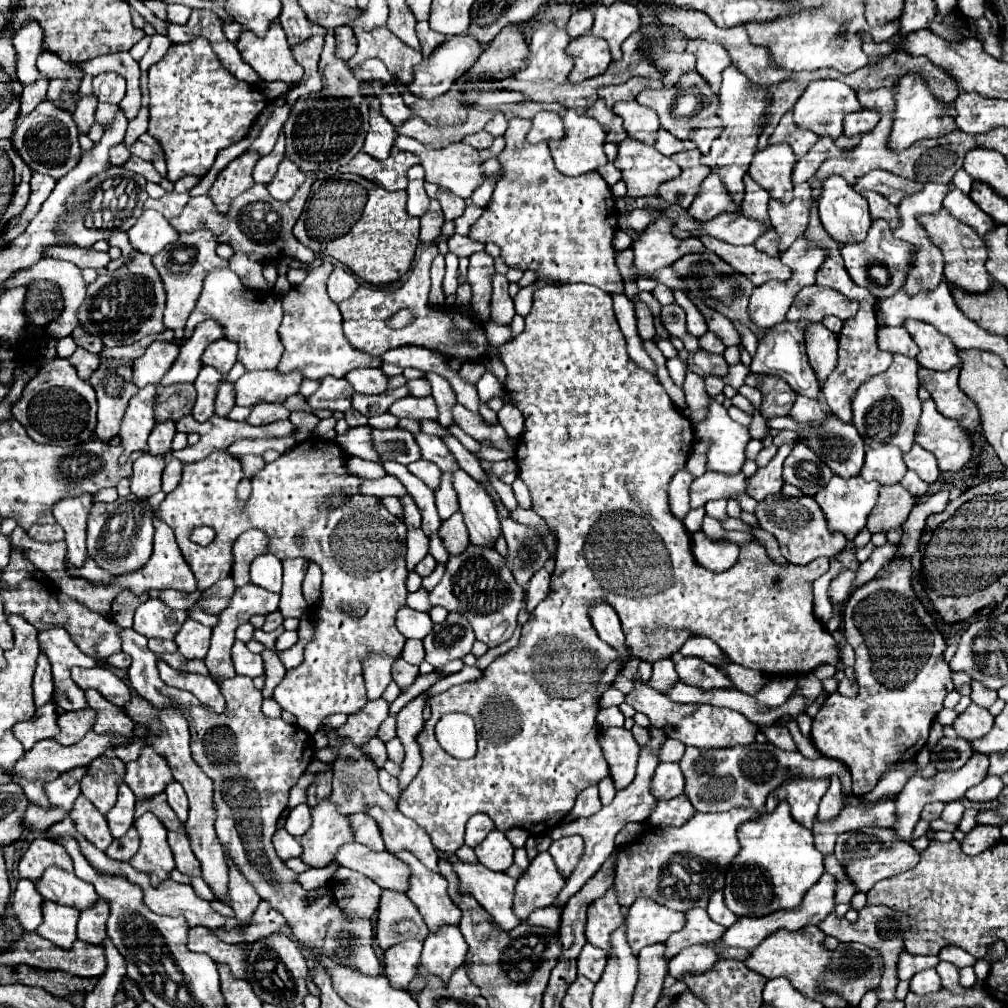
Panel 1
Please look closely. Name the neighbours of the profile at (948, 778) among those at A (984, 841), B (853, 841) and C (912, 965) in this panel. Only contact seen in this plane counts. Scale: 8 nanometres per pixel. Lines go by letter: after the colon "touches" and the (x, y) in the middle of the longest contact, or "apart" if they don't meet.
A: apart
B: touches (899, 836)
C: apart

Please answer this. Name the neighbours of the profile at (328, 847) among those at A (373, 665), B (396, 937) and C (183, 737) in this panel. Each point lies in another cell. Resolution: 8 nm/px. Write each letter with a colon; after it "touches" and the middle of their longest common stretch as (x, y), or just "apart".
A: apart
B: apart
C: apart

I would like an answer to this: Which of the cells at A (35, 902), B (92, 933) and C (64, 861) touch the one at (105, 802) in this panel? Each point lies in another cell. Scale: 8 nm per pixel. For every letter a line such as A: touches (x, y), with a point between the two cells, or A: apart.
A: apart
B: apart
C: apart

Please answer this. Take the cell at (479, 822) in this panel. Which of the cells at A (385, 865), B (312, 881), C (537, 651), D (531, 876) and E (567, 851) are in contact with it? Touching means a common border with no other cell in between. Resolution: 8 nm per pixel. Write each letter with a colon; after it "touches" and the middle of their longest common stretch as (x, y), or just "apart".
A: apart
B: apart
C: touches (471, 816)
D: apart
E: apart

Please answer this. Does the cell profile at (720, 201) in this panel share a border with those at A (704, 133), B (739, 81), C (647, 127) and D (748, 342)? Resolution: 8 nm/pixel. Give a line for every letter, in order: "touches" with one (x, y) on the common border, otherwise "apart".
A: apart
B: touches (725, 186)
C: apart
D: apart

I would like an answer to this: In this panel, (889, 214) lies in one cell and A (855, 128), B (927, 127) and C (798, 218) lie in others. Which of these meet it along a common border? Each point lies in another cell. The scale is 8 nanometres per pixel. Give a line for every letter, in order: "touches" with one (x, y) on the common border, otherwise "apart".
A: apart
B: apart
C: apart

